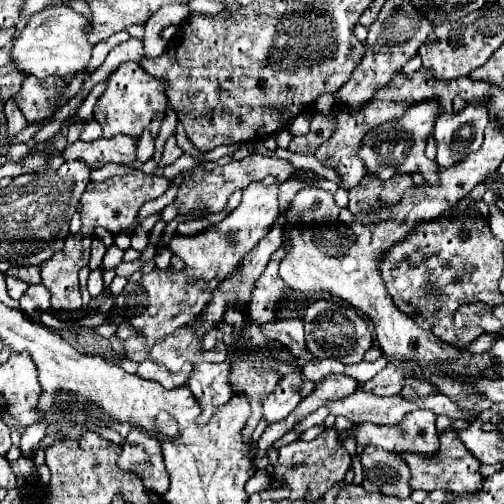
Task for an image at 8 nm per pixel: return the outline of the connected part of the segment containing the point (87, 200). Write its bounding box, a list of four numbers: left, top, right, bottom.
[82,169,170,233]

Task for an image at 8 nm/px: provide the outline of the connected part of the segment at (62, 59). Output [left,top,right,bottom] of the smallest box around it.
[10,5,92,79]

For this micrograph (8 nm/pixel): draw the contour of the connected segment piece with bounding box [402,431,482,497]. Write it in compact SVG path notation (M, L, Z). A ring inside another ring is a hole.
M444 431L440 435L440 447L432 455L420 455L420 453L402 453L402 459L410 467L410 487L422 489L422 491L434 491L434 489L446 489L448 493L456 493L456 497L472 495L476 489L480 489L482 475L478 475L480 463L474 461L474 457L466 451L464 443L458 439L458 435Z

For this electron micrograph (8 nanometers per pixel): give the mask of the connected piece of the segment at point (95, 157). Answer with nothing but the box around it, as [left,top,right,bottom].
[62,135,136,169]

